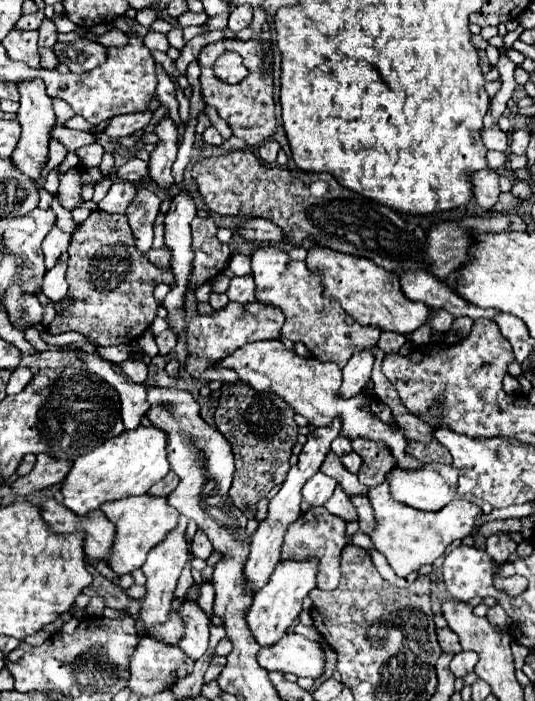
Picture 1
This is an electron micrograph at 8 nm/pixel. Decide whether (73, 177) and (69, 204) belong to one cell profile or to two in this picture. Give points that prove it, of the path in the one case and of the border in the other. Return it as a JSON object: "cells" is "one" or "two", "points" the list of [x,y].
{"cells":"one","points":[[68,200]]}

